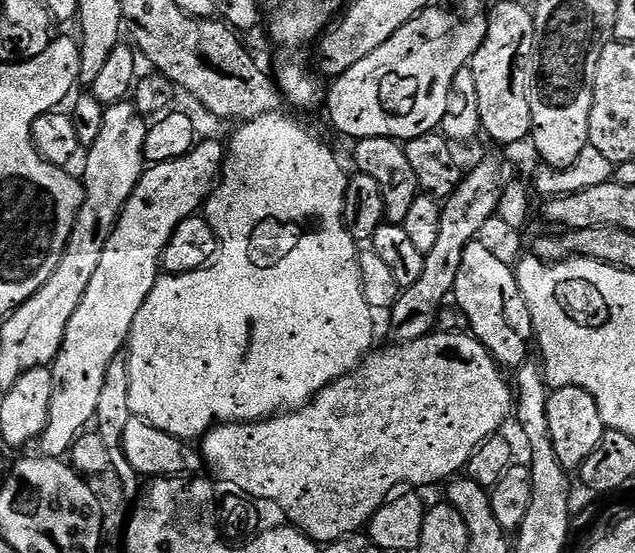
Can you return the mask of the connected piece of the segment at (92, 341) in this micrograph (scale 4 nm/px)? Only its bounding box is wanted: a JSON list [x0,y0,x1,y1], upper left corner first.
[37,141,224,459]

